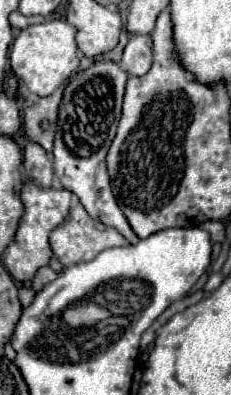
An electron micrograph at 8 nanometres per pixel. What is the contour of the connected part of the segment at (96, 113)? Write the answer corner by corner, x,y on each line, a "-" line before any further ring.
97,62
91,68
79,72
67,84
59,106
57,136
53,146
53,168
63,188
67,188
79,198
79,202
85,206
87,214
93,220
99,220
109,228
115,228
127,238
129,244
137,244
139,238
129,226
121,208
117,206
117,200
111,192
110,178
105,170
105,156
115,138
117,124
121,118
125,82
127,74
117,64

